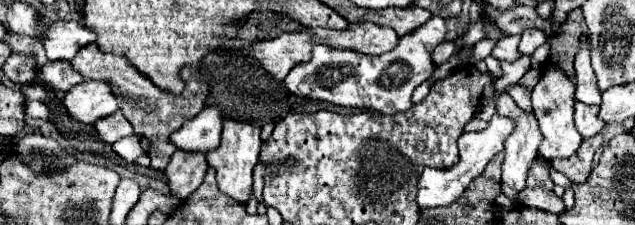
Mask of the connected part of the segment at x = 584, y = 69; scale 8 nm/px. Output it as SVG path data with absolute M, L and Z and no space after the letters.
M584 48L574 58L576 70L576 100L584 104L600 104L600 88L596 84L594 70L590 66L590 50Z

